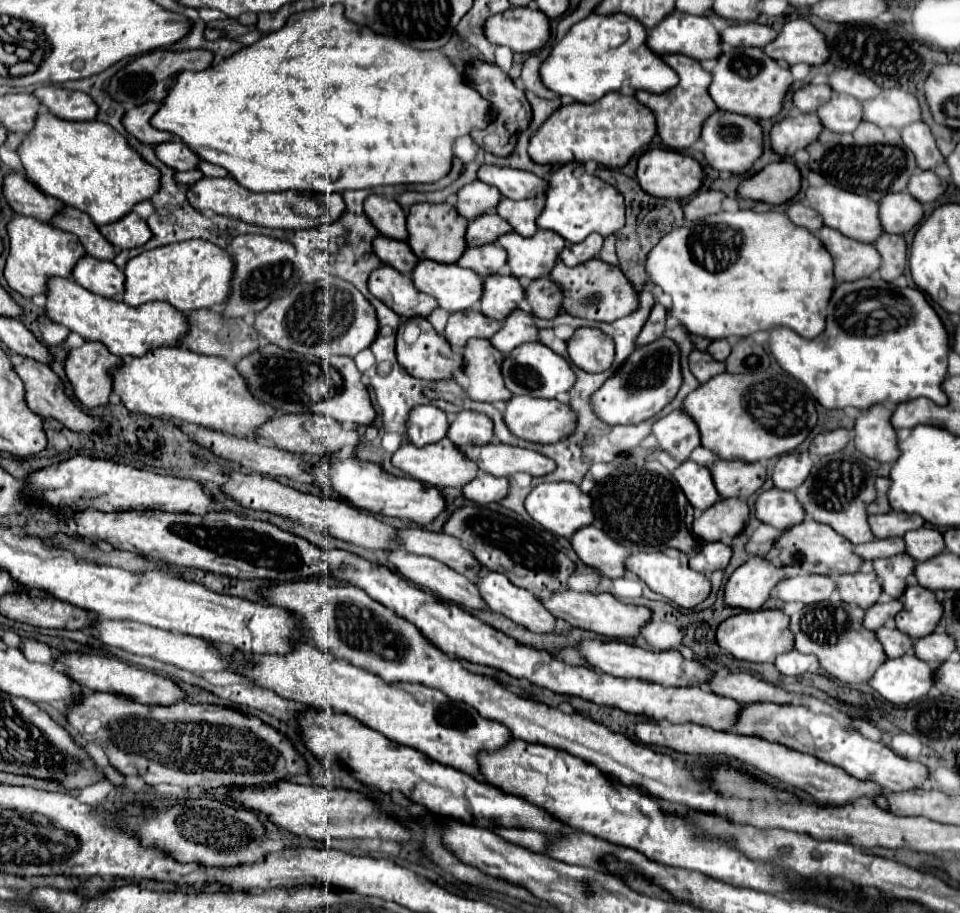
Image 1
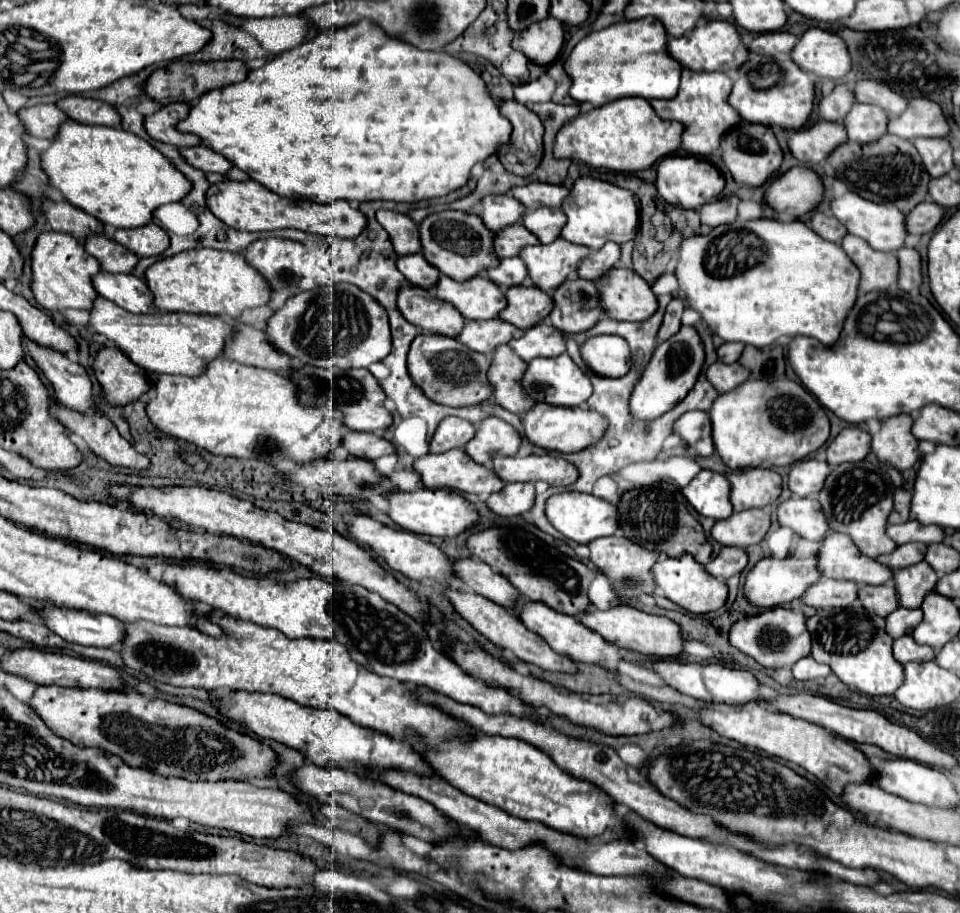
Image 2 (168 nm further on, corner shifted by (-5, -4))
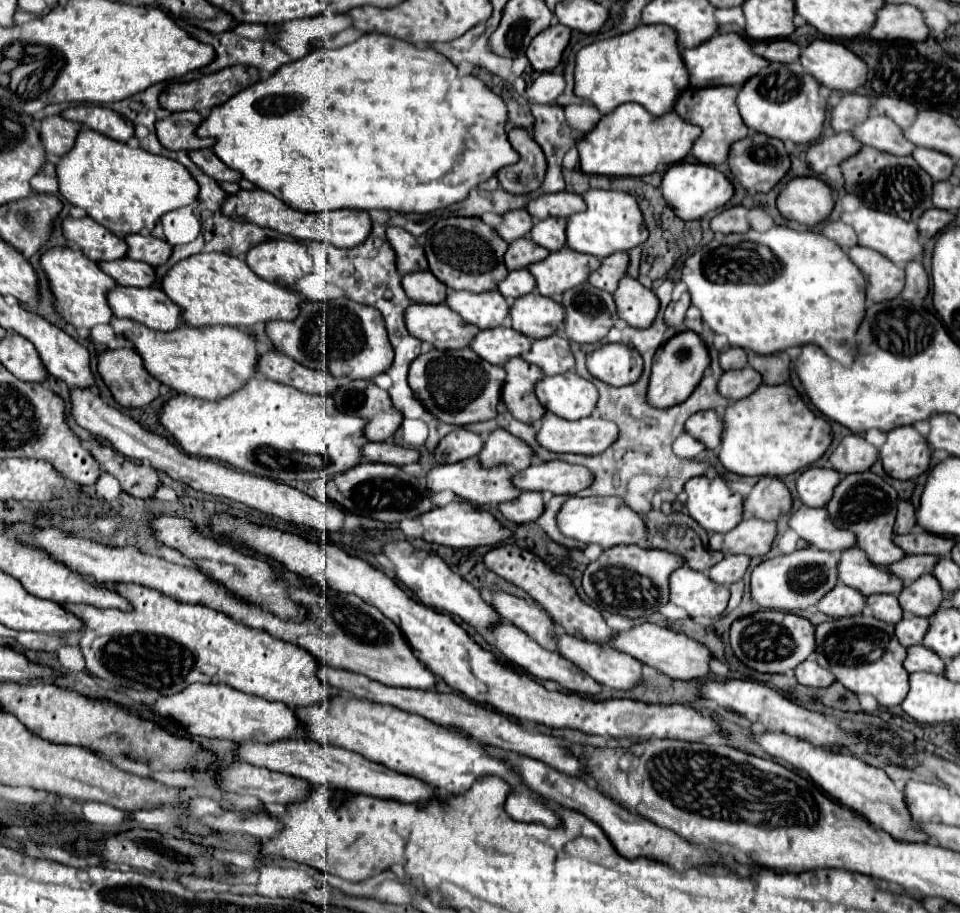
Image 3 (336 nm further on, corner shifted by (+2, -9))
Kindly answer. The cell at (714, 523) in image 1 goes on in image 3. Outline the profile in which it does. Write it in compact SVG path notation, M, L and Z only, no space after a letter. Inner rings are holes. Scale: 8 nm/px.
M762 519L740 521L728 533L714 533L710 537L710 549L722 551L724 555L748 555L762 557L768 553L770 543L776 537L776 523Z

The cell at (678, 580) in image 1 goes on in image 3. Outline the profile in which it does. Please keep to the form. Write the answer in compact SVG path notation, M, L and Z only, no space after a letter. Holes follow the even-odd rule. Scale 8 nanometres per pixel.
M680 567L670 575L670 601L684 607L692 619L722 615L728 597L728 587L716 585L708 575L690 567Z

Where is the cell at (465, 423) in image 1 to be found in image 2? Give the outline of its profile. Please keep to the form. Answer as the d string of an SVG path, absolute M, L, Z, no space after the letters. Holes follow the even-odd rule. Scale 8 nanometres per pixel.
M485 418L477 424L475 438L465 452L479 464L489 466L493 456L515 456L521 446L521 434L501 418Z

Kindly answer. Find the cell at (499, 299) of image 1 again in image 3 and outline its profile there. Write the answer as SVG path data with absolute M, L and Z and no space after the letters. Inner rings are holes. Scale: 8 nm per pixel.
M528 293L514 299L510 307L512 329L532 339L552 335L564 321L564 309L560 303L538 293Z

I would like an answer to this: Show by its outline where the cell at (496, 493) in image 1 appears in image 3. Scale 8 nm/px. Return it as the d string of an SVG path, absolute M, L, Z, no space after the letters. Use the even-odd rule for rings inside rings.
M528 491L528 493L520 493L520 497L516 497L514 501L500 503L498 509L508 521L530 523L530 521L536 521L544 511L544 501L540 493Z

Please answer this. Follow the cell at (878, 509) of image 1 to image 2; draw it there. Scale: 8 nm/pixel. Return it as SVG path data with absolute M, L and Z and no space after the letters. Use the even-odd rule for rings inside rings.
M897 490L895 492L895 510L889 518L889 524L903 524L909 520L911 514L911 492L907 490Z

